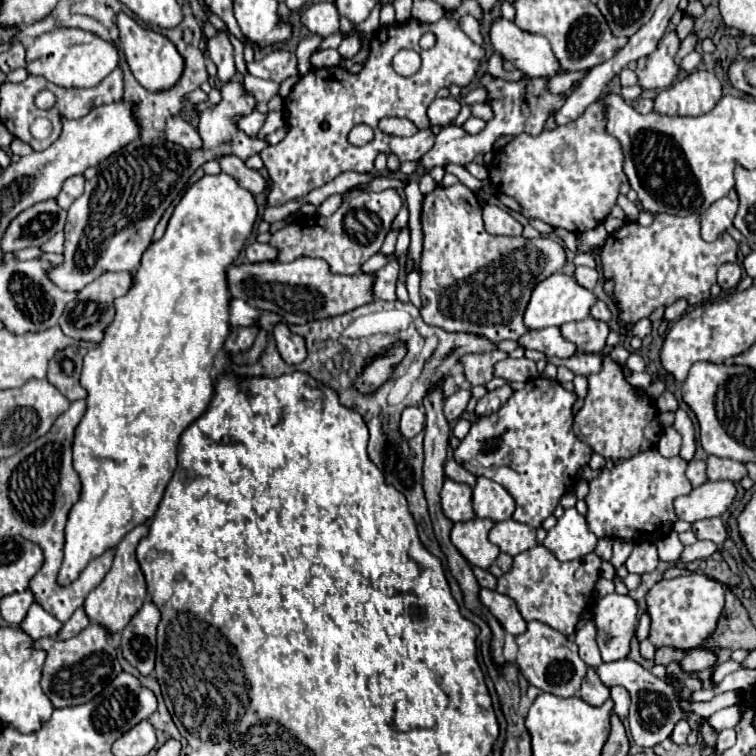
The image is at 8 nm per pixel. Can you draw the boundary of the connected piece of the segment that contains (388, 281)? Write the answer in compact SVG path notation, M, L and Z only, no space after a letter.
M395 258L374 275L372 293L374 293L376 299L384 299L384 301L394 301L396 299L394 287L396 287L396 281L398 281L398 269L400 269L400 265Z

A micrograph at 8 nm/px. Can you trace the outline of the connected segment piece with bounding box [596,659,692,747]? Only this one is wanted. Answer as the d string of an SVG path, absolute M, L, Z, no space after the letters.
M620 659L620 661L612 661L612 663L602 663L598 665L598 675L604 681L604 685L614 687L614 685L622 685L630 691L632 697L632 705L634 705L634 719L630 723L630 735L634 739L636 745L640 747L654 747L658 743L662 743L664 739L670 737L674 725L680 719L690 719L692 711L684 711L682 709L682 683L676 681L674 677L670 677L670 681L658 679L656 675L652 675L648 669L644 669L642 665L638 665L632 659Z

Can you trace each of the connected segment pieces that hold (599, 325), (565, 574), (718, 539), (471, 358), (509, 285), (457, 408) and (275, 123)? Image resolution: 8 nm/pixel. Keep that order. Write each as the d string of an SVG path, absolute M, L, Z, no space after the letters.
M592 317L562 325L560 329L564 337L568 337L568 341L576 343L578 353L602 353L606 347L608 331L610 331L604 321L596 321Z
M536 545L514 557L512 569L498 579L498 593L514 599L526 621L542 621L562 635L572 635L580 615L594 607L594 587L600 579L600 563L602 559L596 553L562 563L544 545Z
M720 517L696 521L696 523L692 523L692 531L696 533L698 539L710 539L710 541L714 541L716 545L722 545L722 543L728 539L726 527L724 527L724 523L722 523Z
M490 351L490 353L476 353L476 355L464 355L464 375L472 385L486 385L494 377L494 365L502 359L506 359L508 353L504 351Z
M456 183L452 187L436 187L430 195L424 197L424 209L422 209L422 229L424 229L424 251L422 251L422 261L420 261L420 271L422 271L422 283L420 283L420 297L422 297L422 319L428 325L434 327L442 327L446 331L468 331L468 333L478 333L488 337L490 341L506 341L506 339L518 339L522 337L528 329L524 325L524 311L528 307L528 301L532 297L532 289L544 281L546 277L558 273L564 267L566 261L566 253L562 249L562 245L554 239L554 237L538 237L538 239L524 239L524 237L494 237L490 233L486 233L484 223L482 223L482 207L476 199L476 195L466 189L462 183Z
M456 391L454 395L450 395L444 401L444 415L446 415L446 419L448 421L456 421L464 413L470 397L472 397L470 391Z
M269 112L268 117L255 138L264 140L264 138L285 124L283 120L283 112Z

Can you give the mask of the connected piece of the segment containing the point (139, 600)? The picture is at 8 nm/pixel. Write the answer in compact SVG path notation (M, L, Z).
M138 525L134 527L116 547L116 557L114 557L114 563L110 567L110 571L106 573L106 577L102 579L102 583L86 597L86 603L84 603L84 611L86 615L104 625L106 629L110 629L112 633L118 633L124 629L124 625L128 625L128 621L132 619L132 615L140 609L140 605L144 603L146 595L148 595L148 589L146 589L146 579L144 579L144 573L138 565L138 559L136 559L136 545L142 537L148 535L148 525Z

